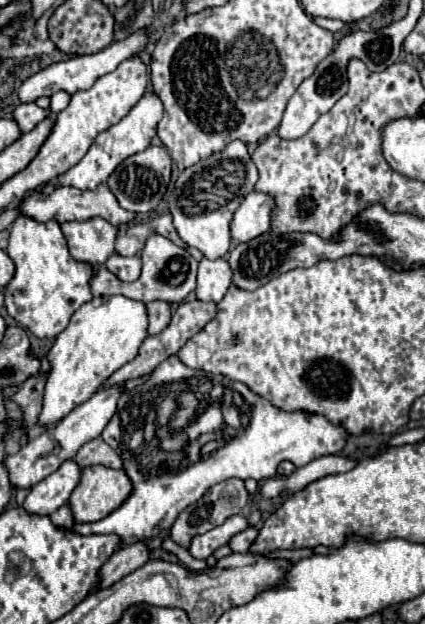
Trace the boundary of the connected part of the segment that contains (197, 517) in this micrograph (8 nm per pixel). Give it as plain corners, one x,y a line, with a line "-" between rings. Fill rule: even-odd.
229,478
229,480
225,480
225,482
219,482
219,484
211,486
195,504
187,506
187,508
179,514
179,518
175,520
175,524
173,524
173,528
171,528
171,538
173,538
173,542
179,544
179,546
183,546
185,550
189,550
191,540
193,540
195,536
201,536
203,532
209,532
211,528
217,528
219,524
223,524
223,522
225,522
229,516
233,516
233,514
241,514
243,506
247,504
247,498
249,498
249,492
245,490
243,480
239,480
239,478

